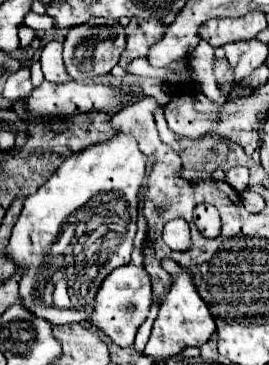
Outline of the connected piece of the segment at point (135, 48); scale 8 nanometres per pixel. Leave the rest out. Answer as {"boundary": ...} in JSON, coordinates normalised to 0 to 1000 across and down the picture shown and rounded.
{"boundary":[[[491,49],[483,66],[468,71],[468,137],[446,159],[446,181],[468,186],[498,159],[543,159],[550,132],[602,104],[617,71],[602,55],[528,55],[528,49]]]}

